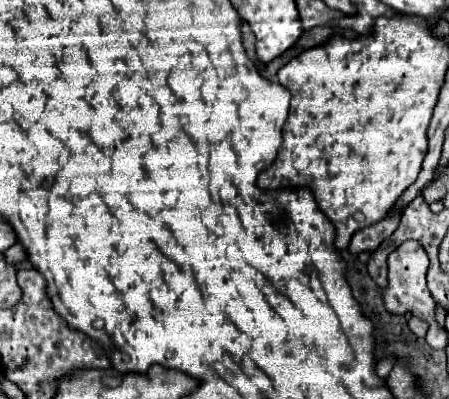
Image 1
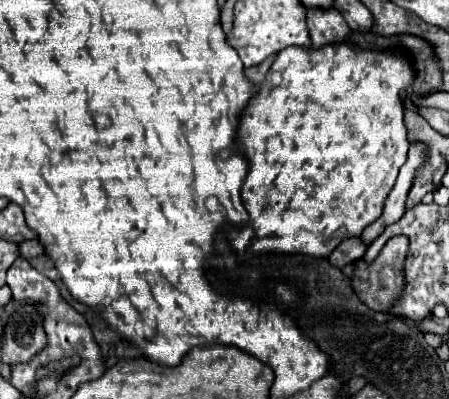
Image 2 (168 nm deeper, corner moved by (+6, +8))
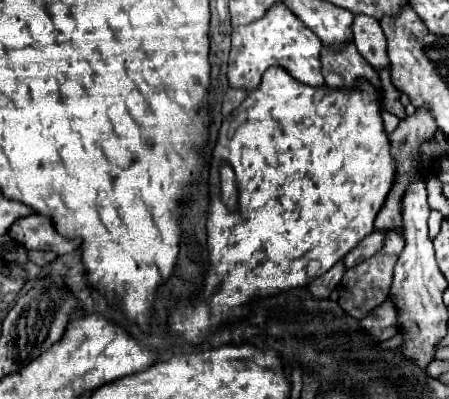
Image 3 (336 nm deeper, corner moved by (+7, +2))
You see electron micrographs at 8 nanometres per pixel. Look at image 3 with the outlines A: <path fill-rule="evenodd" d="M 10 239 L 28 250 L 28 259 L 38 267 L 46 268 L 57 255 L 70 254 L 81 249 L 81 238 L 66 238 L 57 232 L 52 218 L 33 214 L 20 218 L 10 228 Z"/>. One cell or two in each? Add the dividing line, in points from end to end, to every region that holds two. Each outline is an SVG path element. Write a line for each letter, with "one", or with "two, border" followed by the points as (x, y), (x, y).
A: two, border (28, 251), (30, 249), (52, 250), (57, 254)

